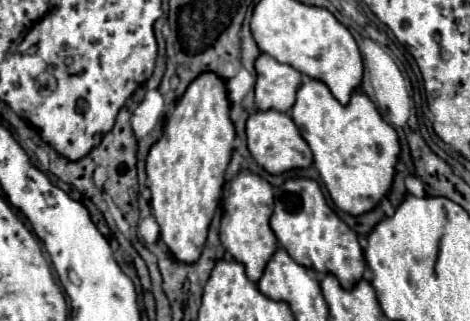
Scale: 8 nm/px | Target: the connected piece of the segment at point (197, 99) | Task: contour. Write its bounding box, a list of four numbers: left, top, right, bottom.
[146,75,234,263]

